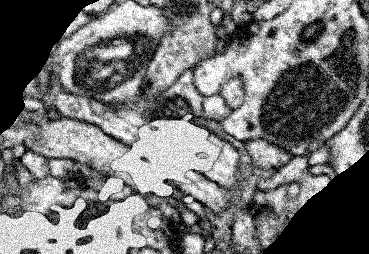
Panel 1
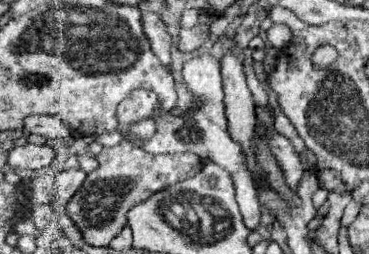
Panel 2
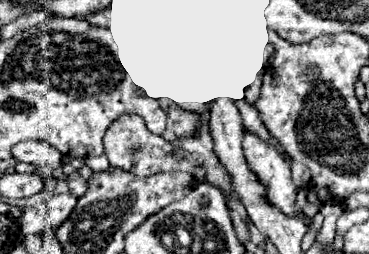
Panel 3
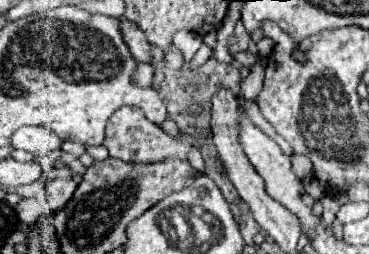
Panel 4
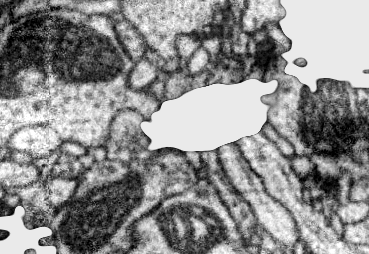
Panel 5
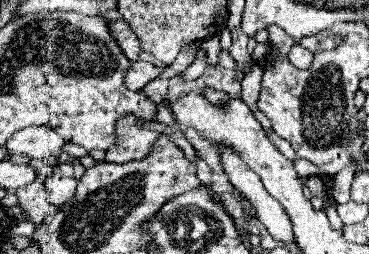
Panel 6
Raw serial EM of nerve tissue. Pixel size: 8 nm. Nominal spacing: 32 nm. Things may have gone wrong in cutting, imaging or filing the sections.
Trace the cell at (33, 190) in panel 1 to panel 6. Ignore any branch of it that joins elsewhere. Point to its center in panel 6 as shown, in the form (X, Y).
(316, 109)

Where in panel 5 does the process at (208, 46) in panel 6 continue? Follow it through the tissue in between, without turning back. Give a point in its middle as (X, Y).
(212, 43)

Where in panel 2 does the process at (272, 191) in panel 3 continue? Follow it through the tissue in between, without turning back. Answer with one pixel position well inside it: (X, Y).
(281, 148)

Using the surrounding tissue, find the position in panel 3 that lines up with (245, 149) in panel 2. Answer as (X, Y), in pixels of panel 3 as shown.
(235, 168)

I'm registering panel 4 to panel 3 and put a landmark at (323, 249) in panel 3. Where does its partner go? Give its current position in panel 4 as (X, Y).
(321, 243)

